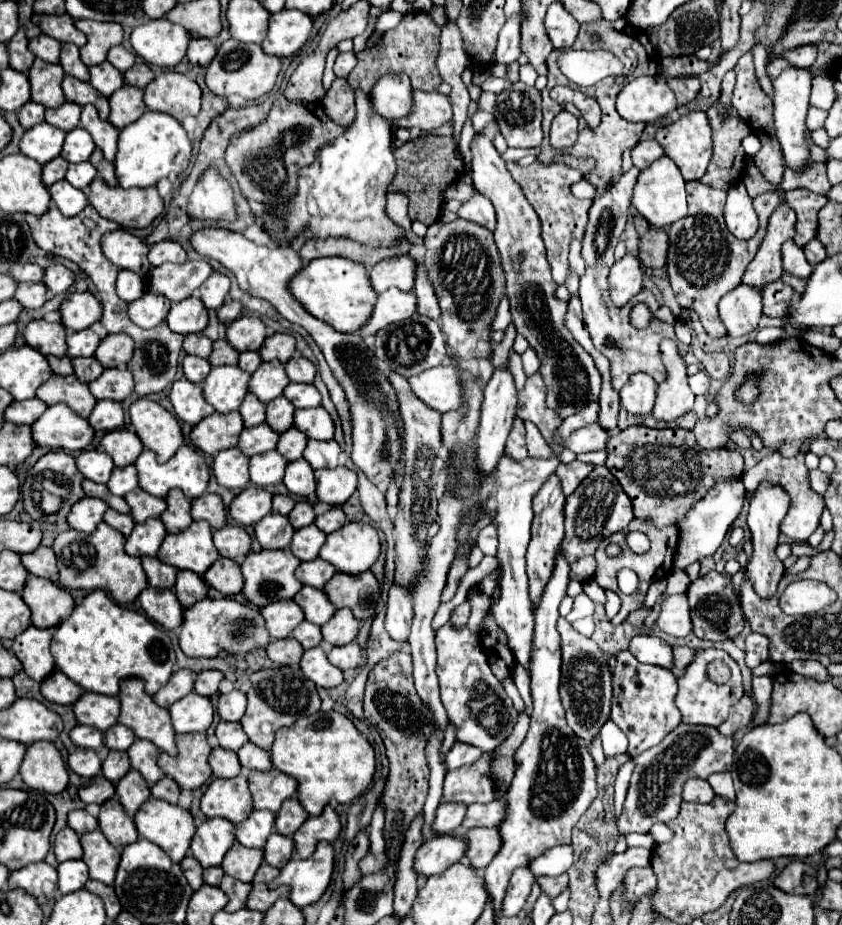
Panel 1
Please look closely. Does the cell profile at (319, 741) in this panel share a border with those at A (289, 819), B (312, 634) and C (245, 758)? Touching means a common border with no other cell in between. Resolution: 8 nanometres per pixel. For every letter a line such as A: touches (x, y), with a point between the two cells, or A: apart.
A: touches (302, 806)
B: apart
C: touches (270, 758)

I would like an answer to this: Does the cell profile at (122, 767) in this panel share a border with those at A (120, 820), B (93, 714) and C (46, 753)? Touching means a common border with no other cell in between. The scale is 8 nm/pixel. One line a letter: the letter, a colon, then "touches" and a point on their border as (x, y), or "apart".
A: apart
B: apart
C: apart

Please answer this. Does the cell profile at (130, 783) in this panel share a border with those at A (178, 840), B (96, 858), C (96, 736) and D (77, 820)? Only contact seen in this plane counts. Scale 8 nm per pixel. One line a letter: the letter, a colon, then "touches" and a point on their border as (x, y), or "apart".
A: touches (140, 806)
B: apart
C: apart
D: apart

